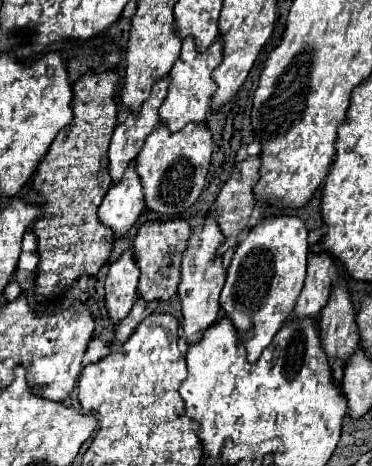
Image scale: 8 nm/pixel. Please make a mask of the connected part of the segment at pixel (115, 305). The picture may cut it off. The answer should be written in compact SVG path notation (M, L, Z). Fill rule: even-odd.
M126 250L114 264L110 264L106 276L106 310L114 324L124 320L136 302L140 270L136 268L132 250Z

